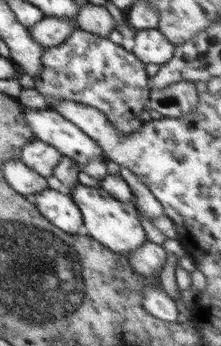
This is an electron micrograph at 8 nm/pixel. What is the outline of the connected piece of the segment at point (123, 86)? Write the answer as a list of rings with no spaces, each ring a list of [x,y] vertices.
[[[76,29],[57,46],[42,53],[42,71],[34,78],[35,89],[44,95],[50,110],[57,101],[74,101],[100,111],[117,132],[132,135],[142,125],[142,111],[149,102],[146,64],[110,38]]]

